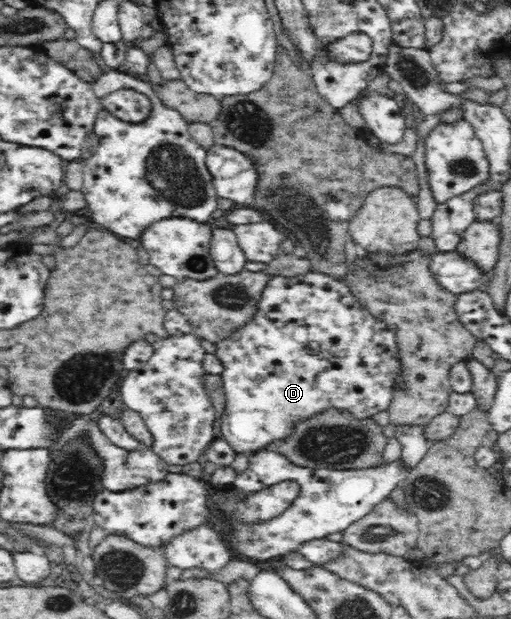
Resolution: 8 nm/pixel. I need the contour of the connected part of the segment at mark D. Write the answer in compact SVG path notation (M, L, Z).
M310 272L298 277L278 277L270 281L269 288L260 303L260 312L248 326L240 328L228 339L216 345L215 354L224 364L225 370L221 373L225 384L225 392L228 393L229 407L222 421L223 439L226 440L238 453L248 449L259 449L268 445L270 441L282 438L291 429L291 422L296 418L308 418L327 406L334 406L352 413L358 419L372 418L380 411L387 411L391 401L391 383L394 382L395 361L394 361L394 334L388 330L386 324L382 323L353 296L353 291L347 286L332 277L322 275L318 272Z

